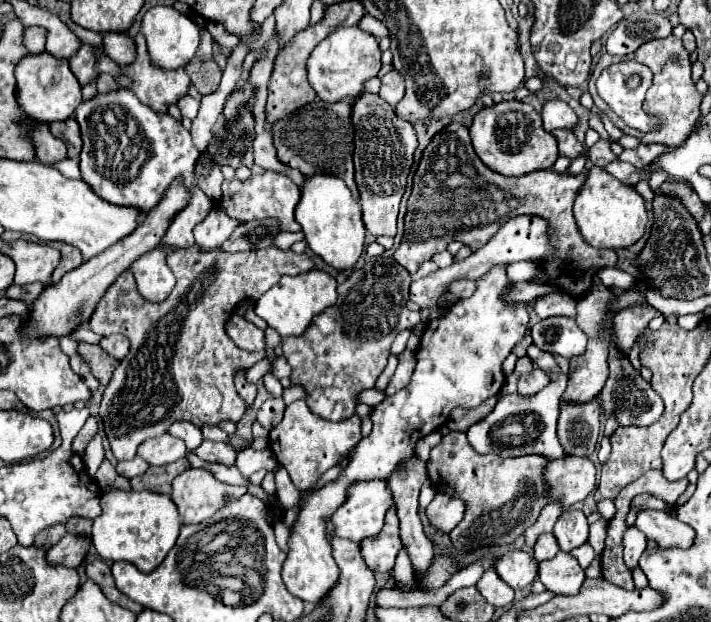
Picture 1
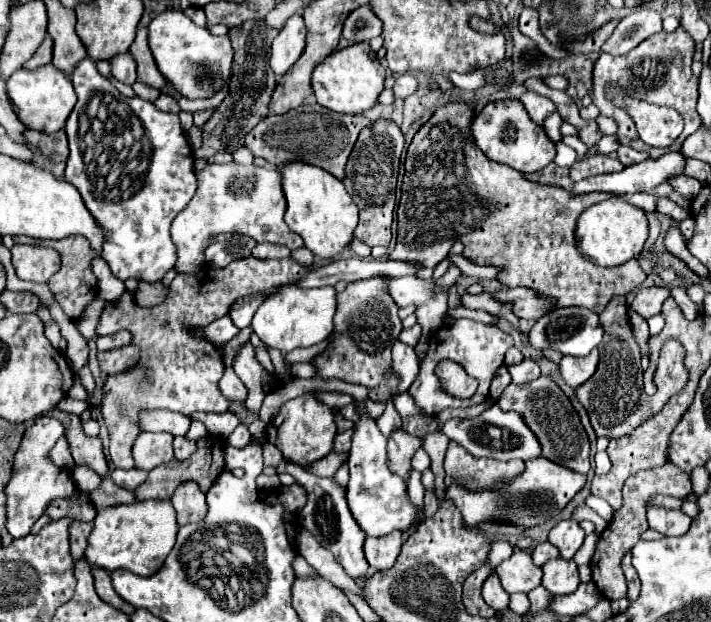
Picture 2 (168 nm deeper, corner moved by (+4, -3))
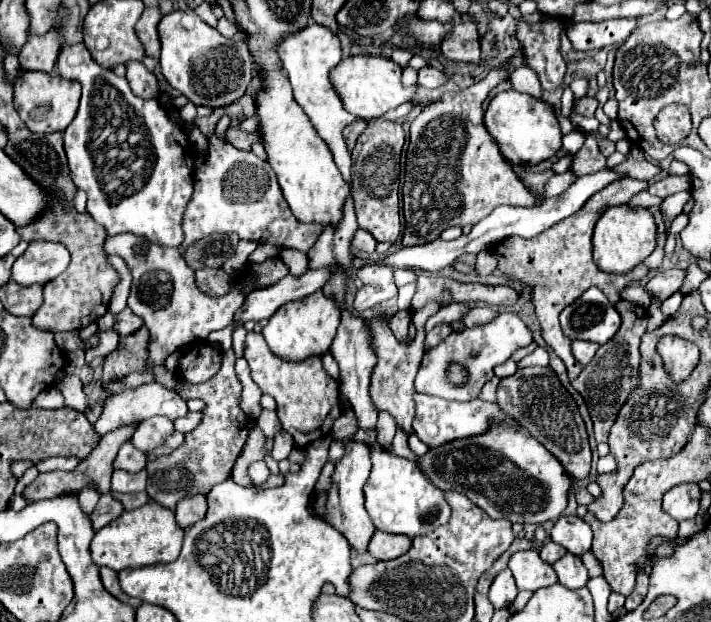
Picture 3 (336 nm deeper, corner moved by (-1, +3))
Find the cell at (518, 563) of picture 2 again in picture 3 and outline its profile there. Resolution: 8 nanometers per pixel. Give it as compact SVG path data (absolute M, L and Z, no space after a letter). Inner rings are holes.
M536 550L516 552L510 558L508 568L512 570L512 576L516 580L518 590L534 592L536 588L544 588L544 586L550 586L550 584L558 582L552 566L546 564Z

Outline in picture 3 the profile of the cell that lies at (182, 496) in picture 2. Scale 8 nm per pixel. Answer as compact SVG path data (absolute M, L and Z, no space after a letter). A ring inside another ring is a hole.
M194 494L194 496L184 496L178 506L176 506L176 522L178 526L186 528L202 520L206 514L206 496L204 494Z

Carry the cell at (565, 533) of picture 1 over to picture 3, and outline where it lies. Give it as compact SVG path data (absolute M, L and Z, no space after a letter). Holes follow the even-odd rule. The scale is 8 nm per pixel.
M560 516L550 536L574 556L582 556L592 546L592 528L578 516Z

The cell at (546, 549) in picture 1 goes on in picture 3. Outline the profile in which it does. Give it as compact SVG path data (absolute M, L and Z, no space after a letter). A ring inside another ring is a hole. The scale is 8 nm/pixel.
M546 542L544 546L542 546L542 550L540 550L540 556L548 562L548 564L554 564L558 558L562 558L566 554L566 550L560 546L560 544L556 544L556 542Z

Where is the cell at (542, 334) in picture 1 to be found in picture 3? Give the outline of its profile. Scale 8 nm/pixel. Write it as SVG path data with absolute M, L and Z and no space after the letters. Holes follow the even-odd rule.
M590 288L562 310L560 326L570 340L604 344L620 328L620 314L598 288Z

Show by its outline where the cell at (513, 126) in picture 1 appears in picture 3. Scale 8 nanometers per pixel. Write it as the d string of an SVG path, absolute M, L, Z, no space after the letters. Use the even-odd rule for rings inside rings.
M516 90L500 92L492 98L484 114L484 124L492 140L496 140L502 156L512 164L520 164L520 166L540 164L552 158L562 146L560 126L552 106L548 106L542 100L532 100L530 96L524 96Z

